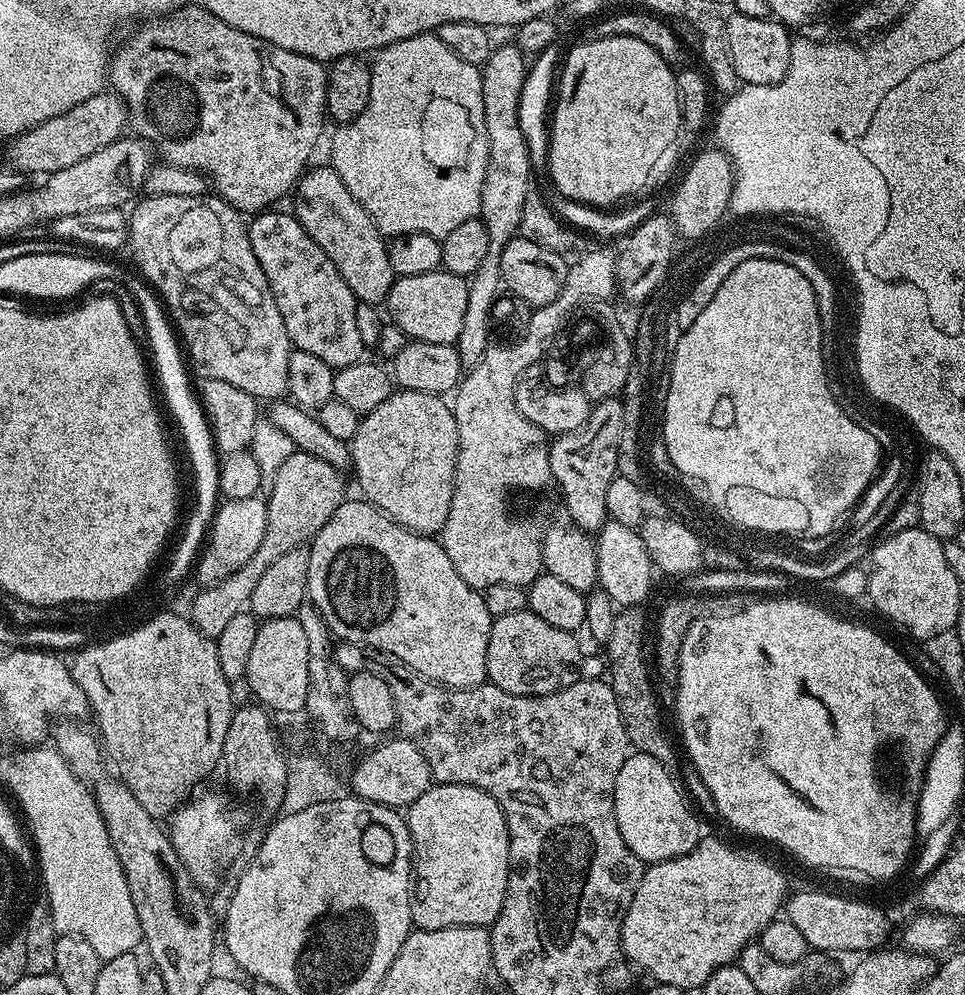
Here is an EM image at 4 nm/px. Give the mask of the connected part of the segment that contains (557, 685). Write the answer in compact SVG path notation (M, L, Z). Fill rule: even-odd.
M522 611L518 614L505 614L502 618L492 621L490 642L486 646L487 679L506 694L519 696L545 696L551 692L562 690L576 680L581 679L580 672L580 644L577 637L566 630L558 630L558 626L550 626L550 622L538 618L538 614Z

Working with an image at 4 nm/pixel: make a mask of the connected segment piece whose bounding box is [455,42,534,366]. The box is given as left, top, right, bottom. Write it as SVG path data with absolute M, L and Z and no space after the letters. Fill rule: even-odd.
M508 42L493 47L490 58L480 68L482 78L482 114L486 122L488 139L488 165L486 178L482 182L482 202L479 219L490 234L490 246L482 266L474 270L468 280L468 297L466 298L466 318L462 318L462 334L458 334L455 345L460 361L466 366L477 364L482 354L490 347L492 331L492 307L502 295L500 263L502 250L512 240L517 239L522 222L522 206L526 206L526 194L534 184L534 171L526 140L519 126L518 106L521 101L522 86L526 82L529 61L515 43Z

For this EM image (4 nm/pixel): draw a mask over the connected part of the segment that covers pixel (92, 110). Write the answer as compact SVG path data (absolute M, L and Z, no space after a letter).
M105 90L74 106L72 110L64 111L55 118L21 132L7 145L7 148L9 147L7 163L16 171L25 174L44 172L43 174L52 175L89 157L102 146L121 139L126 129L125 104L116 93Z

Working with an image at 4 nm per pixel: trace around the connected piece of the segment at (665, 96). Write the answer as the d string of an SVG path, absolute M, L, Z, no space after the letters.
M602 36L592 38L589 44L580 44L577 48L567 49L562 60L562 71L558 76L558 95L554 100L554 111L550 116L550 151L548 160L556 163L556 180L560 180L560 188L564 192L572 192L572 196L580 196L580 200L592 200L593 208L611 209L610 201L618 203L618 197L632 192L632 188L640 188L640 184L645 184L649 177L649 171L653 163L661 157L662 151L673 147L676 136L680 132L680 95L676 89L676 72L673 65L664 57L659 56L654 49L646 46L638 38L626 38L625 36Z

